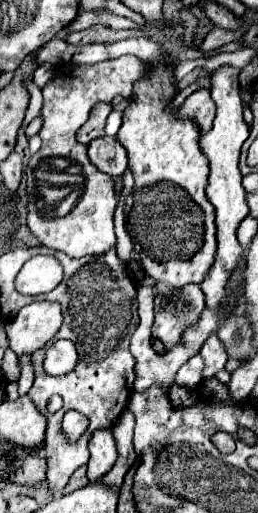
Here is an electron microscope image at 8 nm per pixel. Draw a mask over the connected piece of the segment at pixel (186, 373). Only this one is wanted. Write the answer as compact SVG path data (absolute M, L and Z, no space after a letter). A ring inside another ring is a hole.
M192 356L176 374L176 382L180 386L188 386L188 388L196 388L202 378L200 378L200 372L204 368L204 360L200 356Z

